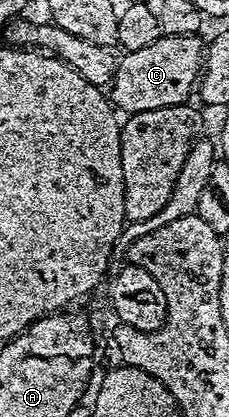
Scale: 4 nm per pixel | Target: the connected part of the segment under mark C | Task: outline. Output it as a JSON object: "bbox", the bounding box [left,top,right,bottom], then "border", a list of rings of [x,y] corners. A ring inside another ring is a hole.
{"bbox":[109,35,205,114],"border":[[[198,35],[194,36],[160,36],[157,42],[143,47],[136,52],[123,52],[118,57],[115,66],[115,77],[111,80],[109,99],[116,109],[123,114],[134,114],[145,110],[161,110],[174,104],[184,103],[187,95],[194,93],[197,81],[201,75],[203,58],[205,55],[204,41],[199,41]]]}

